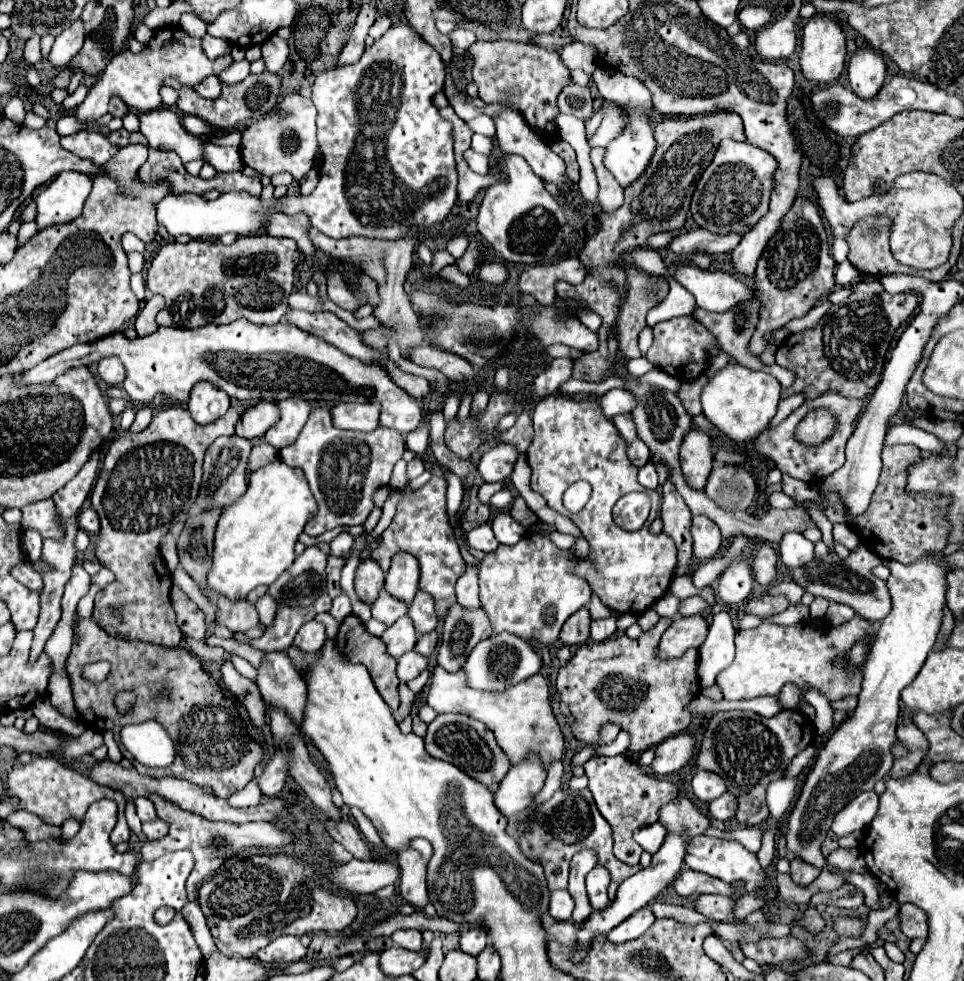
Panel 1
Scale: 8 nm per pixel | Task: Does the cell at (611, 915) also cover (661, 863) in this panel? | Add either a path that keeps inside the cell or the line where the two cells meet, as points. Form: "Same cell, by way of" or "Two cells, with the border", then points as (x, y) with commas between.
Same cell, by way of (642, 891)

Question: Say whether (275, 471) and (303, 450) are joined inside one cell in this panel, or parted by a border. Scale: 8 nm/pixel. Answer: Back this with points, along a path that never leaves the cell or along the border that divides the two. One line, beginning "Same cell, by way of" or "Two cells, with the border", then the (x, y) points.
Two cells, with the border (278, 458), (290, 468), (299, 468), (304, 473), (315, 498), (317, 504), (316, 512), (308, 520), (303, 532)

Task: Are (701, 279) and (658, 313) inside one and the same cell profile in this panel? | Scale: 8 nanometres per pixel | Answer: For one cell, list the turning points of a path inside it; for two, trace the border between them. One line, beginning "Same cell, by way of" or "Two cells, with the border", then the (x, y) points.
Two cells, with the border (669, 278), (674, 279), (678, 284), (684, 286), (686, 290), (689, 290), (694, 295), (697, 307)

